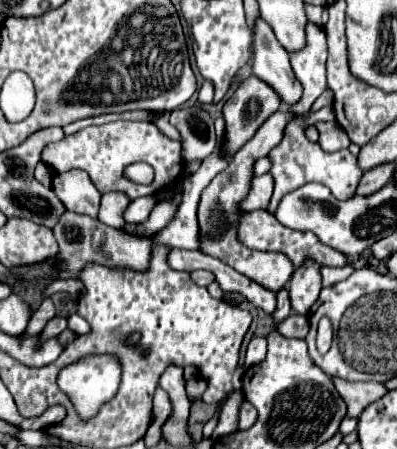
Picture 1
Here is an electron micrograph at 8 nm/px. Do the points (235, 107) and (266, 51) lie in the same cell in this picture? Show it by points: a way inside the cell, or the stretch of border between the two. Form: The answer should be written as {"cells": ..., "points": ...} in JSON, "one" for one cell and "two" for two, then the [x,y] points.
{"cells":"two","points":[[253,75],[260,78],[260,80],[267,82],[272,88],[274,88],[274,90],[278,93],[278,96],[282,98],[284,106]]}

